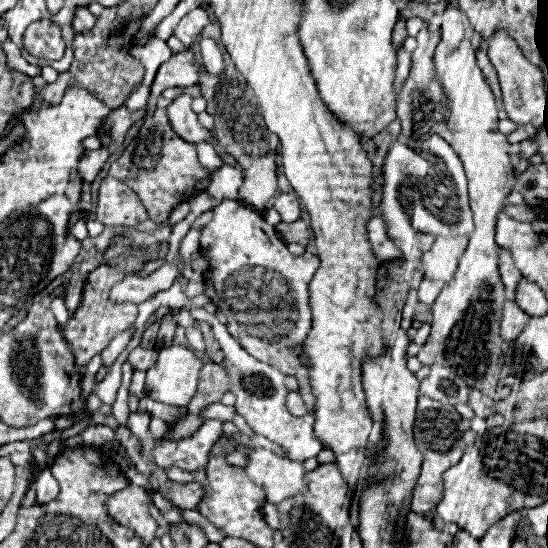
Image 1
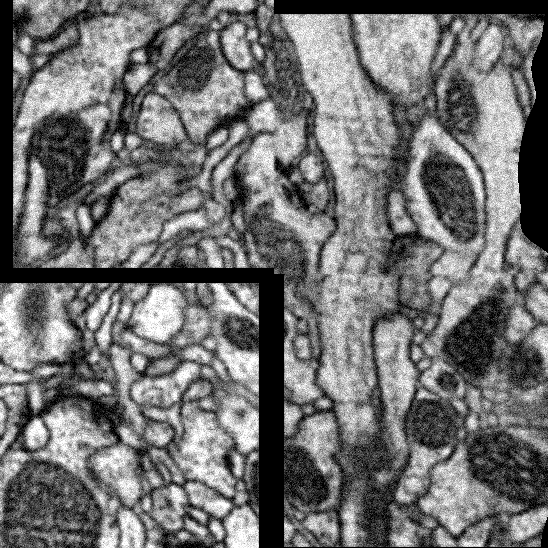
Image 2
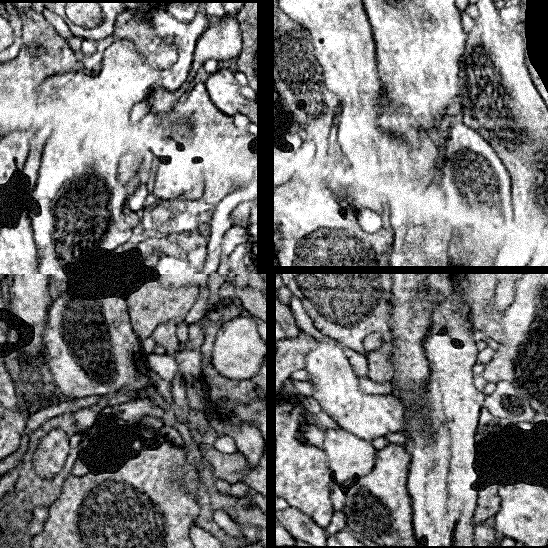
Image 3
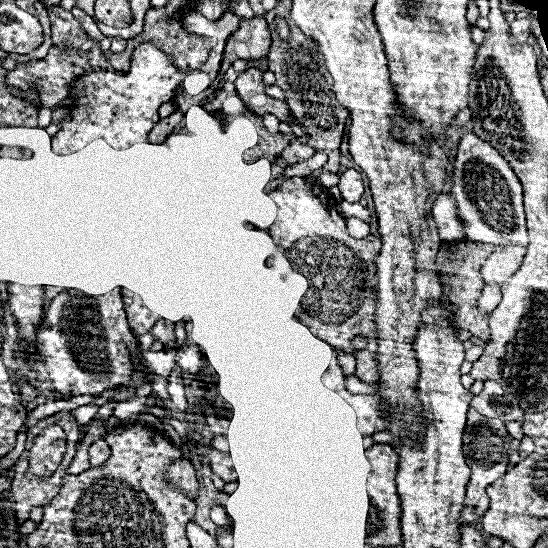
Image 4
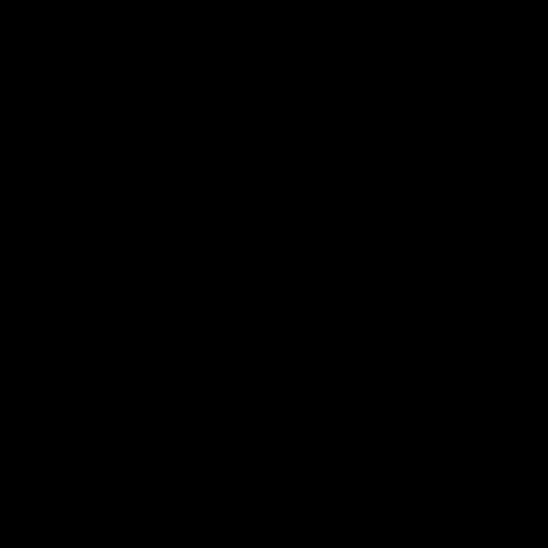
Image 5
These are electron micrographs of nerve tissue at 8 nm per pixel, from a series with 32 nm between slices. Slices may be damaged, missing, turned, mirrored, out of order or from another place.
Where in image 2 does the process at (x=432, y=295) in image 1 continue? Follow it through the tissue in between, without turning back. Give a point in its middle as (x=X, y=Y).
(x=439, y=286)

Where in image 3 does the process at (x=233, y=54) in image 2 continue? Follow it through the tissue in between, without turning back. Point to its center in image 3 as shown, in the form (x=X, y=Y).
(x=224, y=92)

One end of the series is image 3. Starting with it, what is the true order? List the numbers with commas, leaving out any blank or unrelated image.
3, 4, 1, 2

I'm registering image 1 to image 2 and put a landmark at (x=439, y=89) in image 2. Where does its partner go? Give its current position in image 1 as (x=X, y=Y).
(x=402, y=111)

